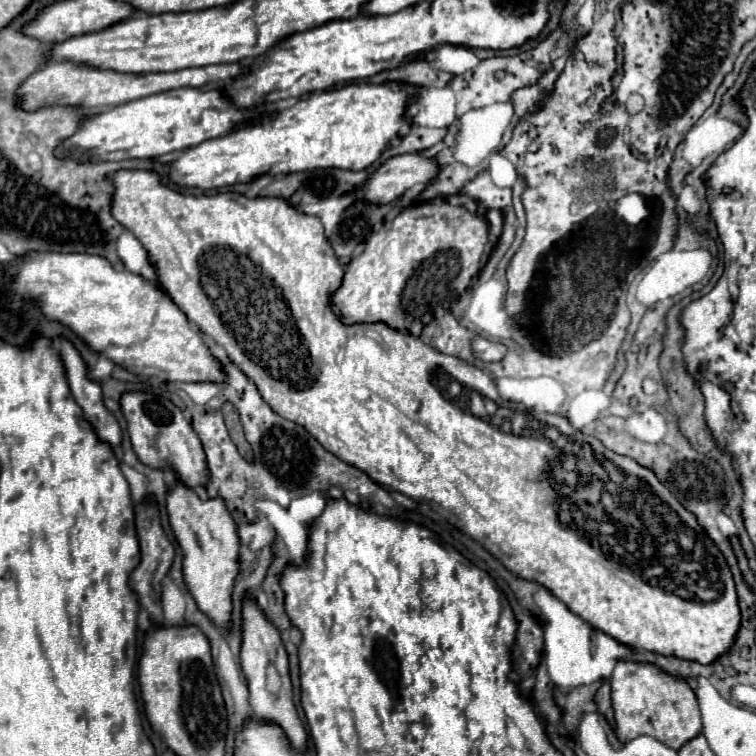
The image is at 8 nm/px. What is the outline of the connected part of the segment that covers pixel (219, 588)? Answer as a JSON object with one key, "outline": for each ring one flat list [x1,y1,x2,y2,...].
{"outline":[[180,478,168,488,168,516,170,526,176,534,176,540,184,554,184,582,192,596,196,598,198,608,214,620,218,628,228,628,232,612,232,586,238,574,238,536,236,524,226,510,222,498,202,500,196,490,188,488]]}

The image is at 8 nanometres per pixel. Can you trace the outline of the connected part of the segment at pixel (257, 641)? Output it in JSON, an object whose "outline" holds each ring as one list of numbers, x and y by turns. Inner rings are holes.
{"outline":[[242,598,242,648,240,648,240,662,244,676,248,680,250,690,250,706,252,712,268,722,282,726,294,750,304,750,306,746,306,730,296,714,292,704,292,684,288,676,288,654,284,650,282,638,274,622,262,612,254,598]]}

